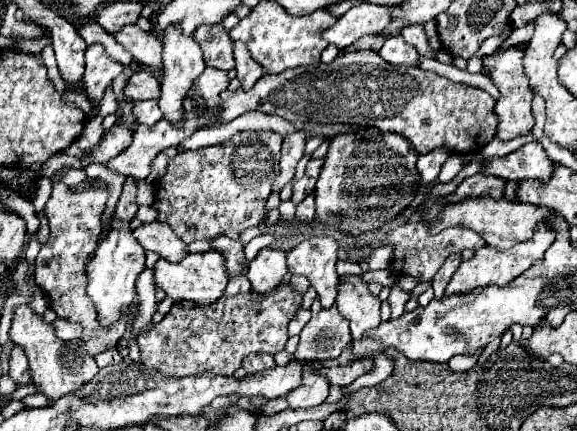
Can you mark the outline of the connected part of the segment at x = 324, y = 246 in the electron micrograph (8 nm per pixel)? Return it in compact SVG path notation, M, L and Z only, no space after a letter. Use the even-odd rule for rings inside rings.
M329 236L307 238L291 252L287 252L287 266L291 274L305 276L315 288L323 308L331 308L337 296L339 274L335 270L337 242Z

